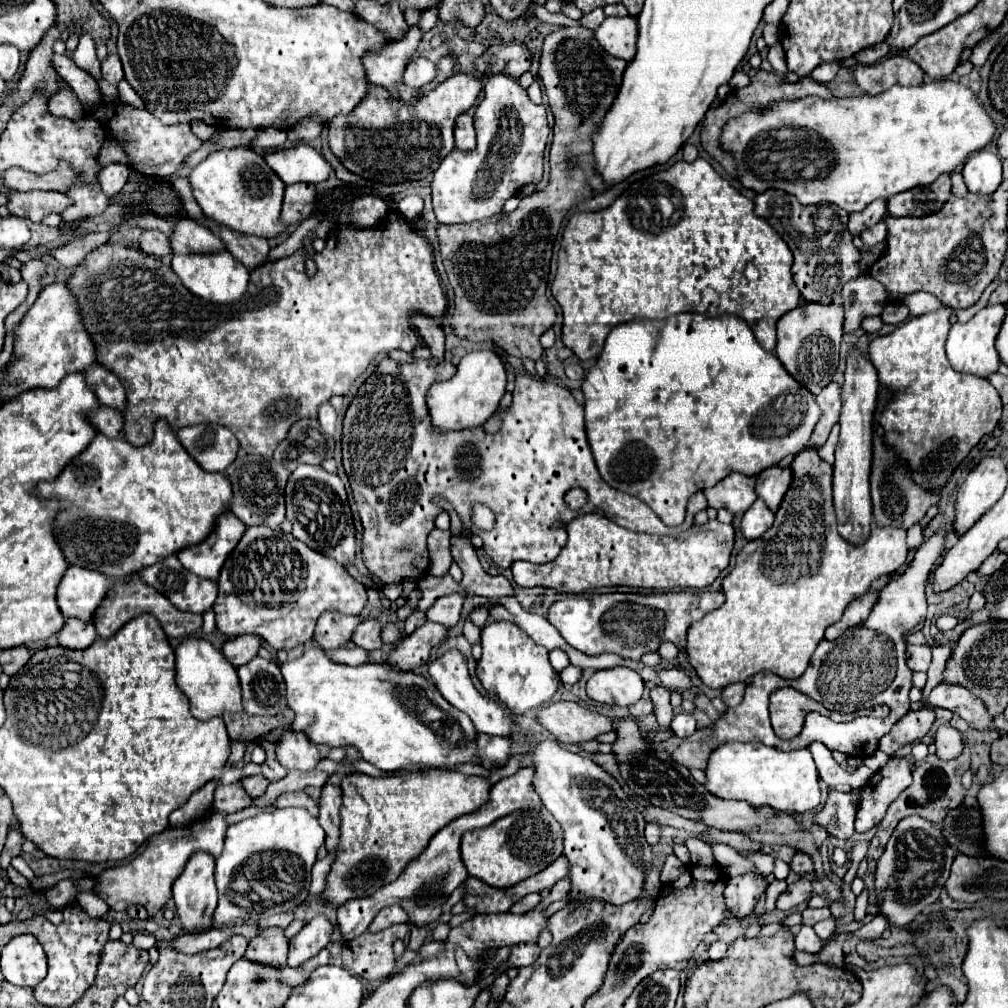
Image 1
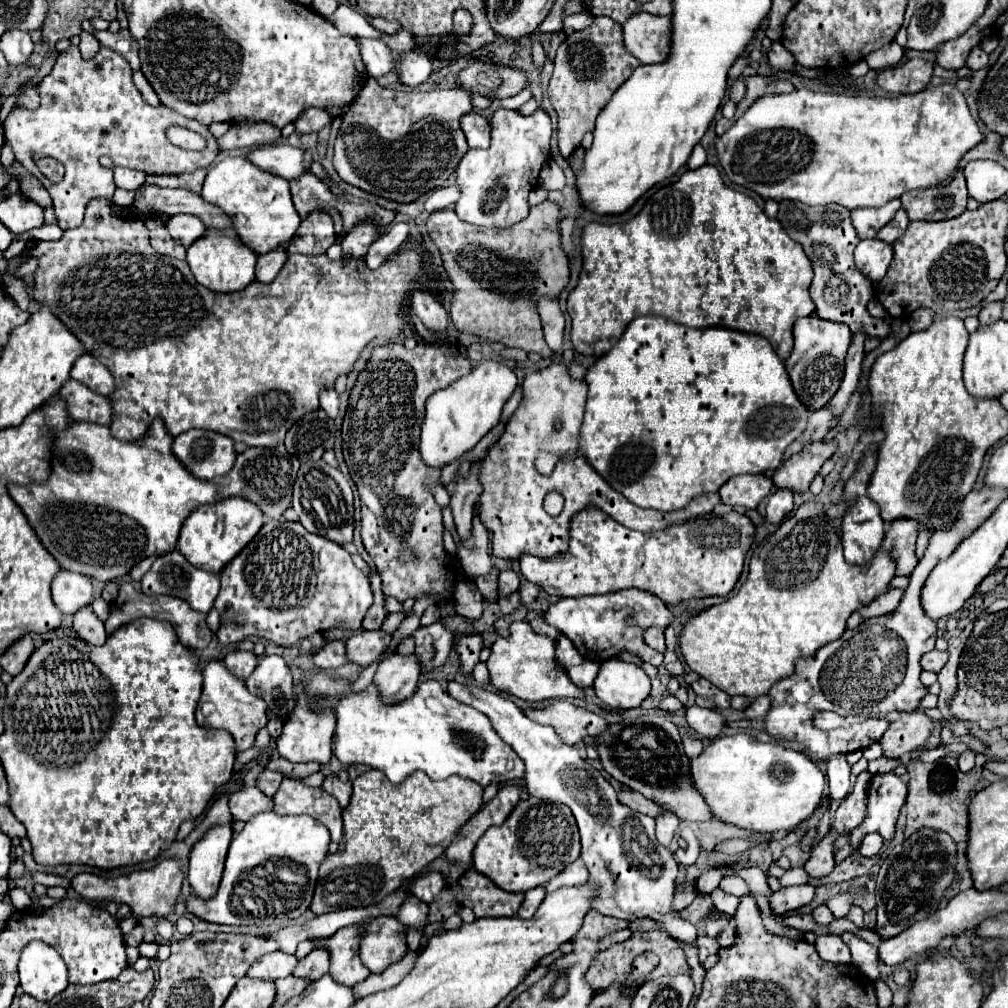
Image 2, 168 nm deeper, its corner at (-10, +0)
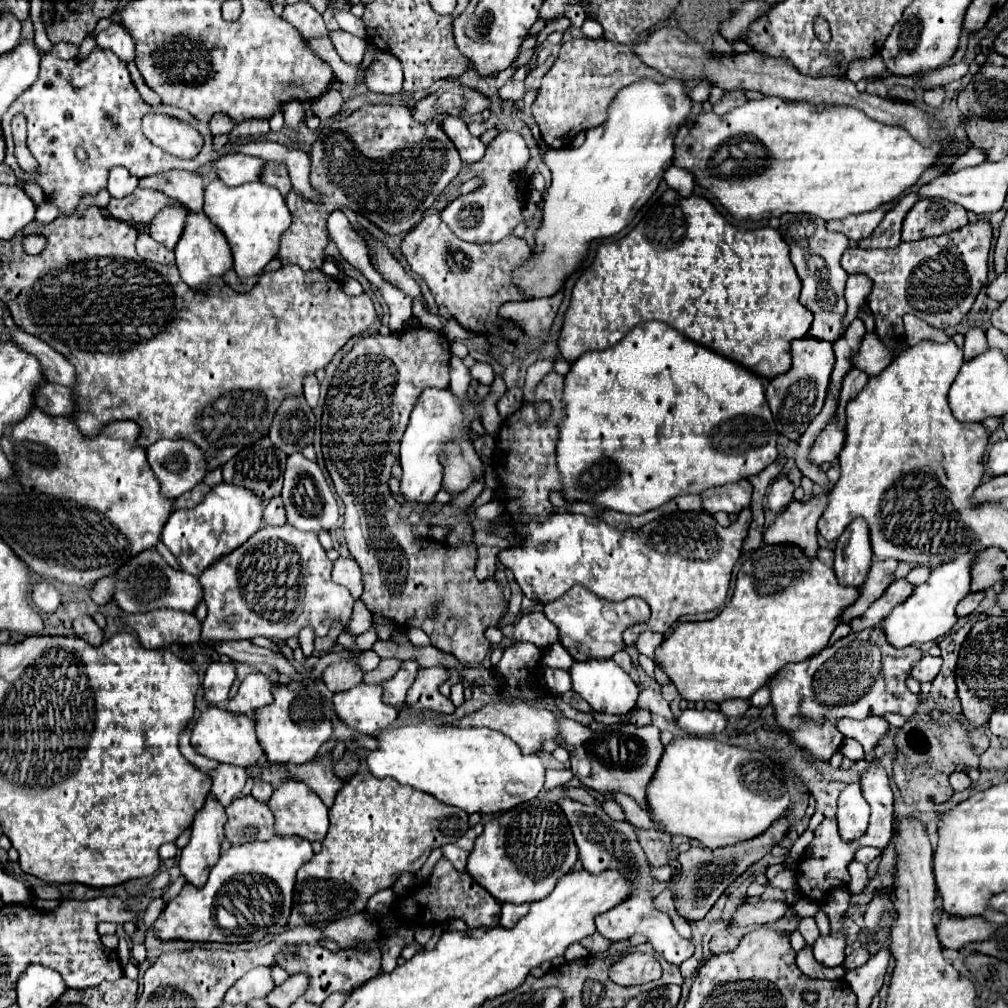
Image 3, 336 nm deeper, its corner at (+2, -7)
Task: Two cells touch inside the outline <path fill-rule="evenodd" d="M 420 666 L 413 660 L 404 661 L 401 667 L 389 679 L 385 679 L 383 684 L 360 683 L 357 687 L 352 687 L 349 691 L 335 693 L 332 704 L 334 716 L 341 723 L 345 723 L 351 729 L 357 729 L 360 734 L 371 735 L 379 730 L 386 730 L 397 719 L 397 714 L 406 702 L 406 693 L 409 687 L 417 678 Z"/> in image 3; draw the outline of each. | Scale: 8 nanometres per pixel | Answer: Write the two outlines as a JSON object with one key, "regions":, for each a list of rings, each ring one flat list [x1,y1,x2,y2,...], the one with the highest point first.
{"regions":[[[413,660,402,662,397,673,393,677,383,681,382,700,384,704,401,710,401,707,406,702,407,690,409,690,409,687,411,687,415,678,417,678,419,669,419,664]],[[361,682,349,691,333,695,334,716,360,734,371,735,389,729,400,710,384,704,382,696,382,684]]]}

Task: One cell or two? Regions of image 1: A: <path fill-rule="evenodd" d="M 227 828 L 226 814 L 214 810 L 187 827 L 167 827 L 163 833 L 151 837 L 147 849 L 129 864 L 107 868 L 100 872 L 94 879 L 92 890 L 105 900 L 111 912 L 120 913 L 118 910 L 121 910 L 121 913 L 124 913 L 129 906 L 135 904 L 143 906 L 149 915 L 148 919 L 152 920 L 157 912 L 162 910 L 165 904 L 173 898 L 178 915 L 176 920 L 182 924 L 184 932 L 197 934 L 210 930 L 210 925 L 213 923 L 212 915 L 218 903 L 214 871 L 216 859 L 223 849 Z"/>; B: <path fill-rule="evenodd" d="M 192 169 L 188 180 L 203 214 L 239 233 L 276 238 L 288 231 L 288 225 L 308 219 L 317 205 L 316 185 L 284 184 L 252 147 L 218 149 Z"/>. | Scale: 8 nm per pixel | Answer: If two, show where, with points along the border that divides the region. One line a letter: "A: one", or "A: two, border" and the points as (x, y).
A: two, border (216, 858), (202, 850), (194, 853), (172, 883), (172, 897)
B: two, border (285, 184), (279, 218), (287, 225)

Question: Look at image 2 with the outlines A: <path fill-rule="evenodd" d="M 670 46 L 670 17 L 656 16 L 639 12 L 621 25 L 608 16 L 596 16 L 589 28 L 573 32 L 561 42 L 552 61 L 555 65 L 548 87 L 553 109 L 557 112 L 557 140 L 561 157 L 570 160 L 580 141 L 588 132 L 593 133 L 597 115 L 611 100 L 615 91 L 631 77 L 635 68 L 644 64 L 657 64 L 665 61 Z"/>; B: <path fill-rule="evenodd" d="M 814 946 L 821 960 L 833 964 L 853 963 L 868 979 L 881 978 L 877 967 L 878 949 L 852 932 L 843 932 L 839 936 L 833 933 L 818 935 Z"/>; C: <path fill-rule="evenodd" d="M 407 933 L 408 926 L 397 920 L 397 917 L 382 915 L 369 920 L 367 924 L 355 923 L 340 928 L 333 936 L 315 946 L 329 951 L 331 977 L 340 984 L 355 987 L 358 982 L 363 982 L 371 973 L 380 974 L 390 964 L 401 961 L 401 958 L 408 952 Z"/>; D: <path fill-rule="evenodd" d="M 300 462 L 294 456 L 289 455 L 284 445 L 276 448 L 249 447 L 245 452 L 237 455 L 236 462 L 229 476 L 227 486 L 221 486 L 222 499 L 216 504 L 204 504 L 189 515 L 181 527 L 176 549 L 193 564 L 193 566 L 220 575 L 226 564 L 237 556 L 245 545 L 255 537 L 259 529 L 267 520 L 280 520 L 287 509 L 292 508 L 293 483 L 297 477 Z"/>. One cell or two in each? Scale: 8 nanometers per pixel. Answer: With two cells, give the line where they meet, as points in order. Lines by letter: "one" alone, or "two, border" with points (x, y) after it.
A: two, border (622, 25), (623, 46), (641, 64)
B: two, border (841, 935), (840, 939), (848, 948), (852, 962)
C: two, border (365, 924), (359, 942), (358, 956), (360, 961), (371, 972)
D: two, border (223, 498), (238, 496), (248, 499), (259, 508), (266, 520)

